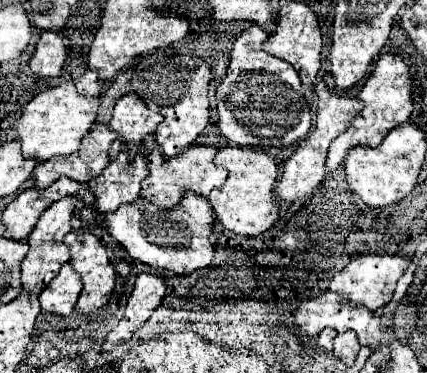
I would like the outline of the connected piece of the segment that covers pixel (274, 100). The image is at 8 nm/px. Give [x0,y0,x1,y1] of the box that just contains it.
[217,23,311,149]

